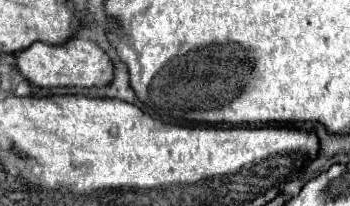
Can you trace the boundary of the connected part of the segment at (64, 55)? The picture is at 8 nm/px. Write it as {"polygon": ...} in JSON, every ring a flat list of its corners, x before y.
{"polygon":[[72,38,60,46,34,42,30,48,16,54,16,68,28,82,40,88,58,88,58,86,94,88,94,86,108,86,114,80,114,64,110,56,100,46,96,46,86,38]]}

